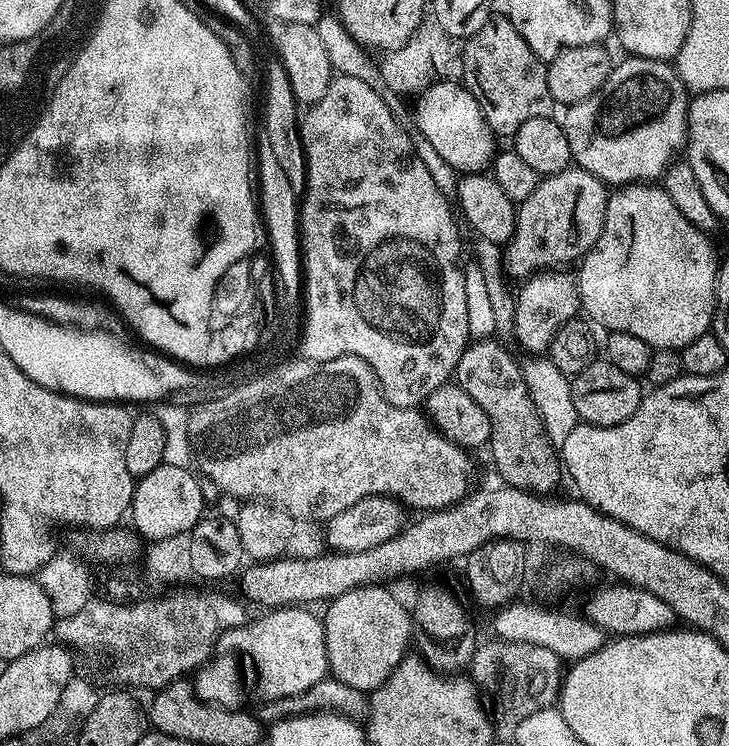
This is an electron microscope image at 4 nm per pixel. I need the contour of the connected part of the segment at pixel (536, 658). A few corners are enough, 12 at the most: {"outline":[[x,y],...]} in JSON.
{"outline":[[477,643],[470,674],[515,726],[553,707],[566,677],[546,646]]}

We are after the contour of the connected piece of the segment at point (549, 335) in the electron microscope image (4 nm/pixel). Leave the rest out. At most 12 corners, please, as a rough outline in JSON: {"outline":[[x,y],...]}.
{"outline":[[540,270],[515,293],[514,333],[544,354],[582,308],[568,270]]}

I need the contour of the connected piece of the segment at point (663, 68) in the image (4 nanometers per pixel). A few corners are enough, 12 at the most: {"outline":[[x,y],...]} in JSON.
{"outline":[[628,56],[567,105],[572,159],[655,181],[685,143],[669,61]]}

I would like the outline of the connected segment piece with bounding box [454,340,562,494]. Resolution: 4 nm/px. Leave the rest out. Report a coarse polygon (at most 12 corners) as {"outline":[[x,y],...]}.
{"outline":[[492,340],[454,373],[490,418],[503,483],[552,494],[557,445],[524,369]]}

